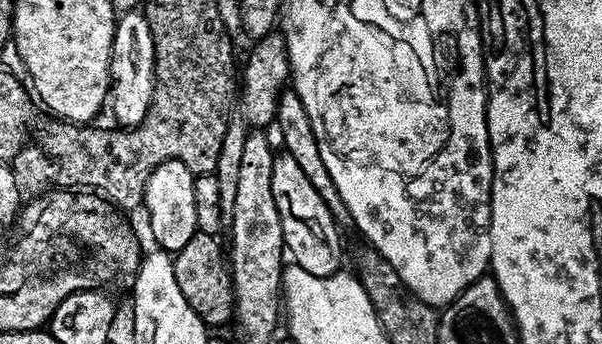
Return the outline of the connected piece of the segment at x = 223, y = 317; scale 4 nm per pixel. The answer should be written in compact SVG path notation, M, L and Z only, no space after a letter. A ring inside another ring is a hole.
M196 233L188 240L184 248L173 255L176 284L184 292L184 300L192 304L195 312L202 317L207 327L222 326L231 321L234 313L234 287L231 279L224 276L228 266L224 261L224 246L213 234ZM223 274L223 278L222 278Z

